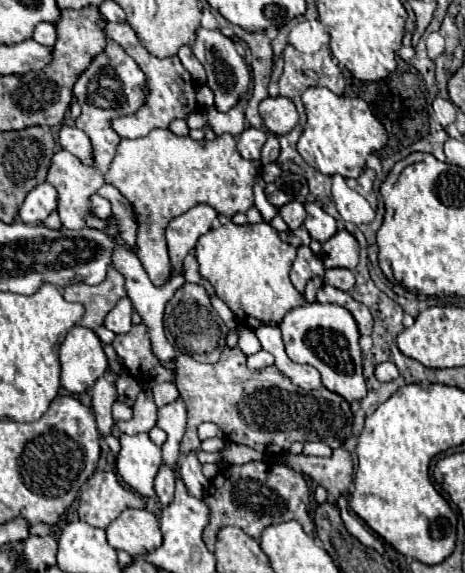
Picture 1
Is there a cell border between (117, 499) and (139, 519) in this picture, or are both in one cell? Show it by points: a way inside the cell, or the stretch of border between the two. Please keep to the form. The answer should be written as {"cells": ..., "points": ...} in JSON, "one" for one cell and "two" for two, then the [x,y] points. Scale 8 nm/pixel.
{"cells":"two","points":[[105,529],[124,510],[128,508],[145,509],[147,507]]}

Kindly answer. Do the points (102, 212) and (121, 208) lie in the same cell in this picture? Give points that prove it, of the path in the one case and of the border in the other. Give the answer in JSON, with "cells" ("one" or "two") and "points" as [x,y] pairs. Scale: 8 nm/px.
{"cells":"two","points":[[97,195],[103,196],[111,202],[111,217]]}

